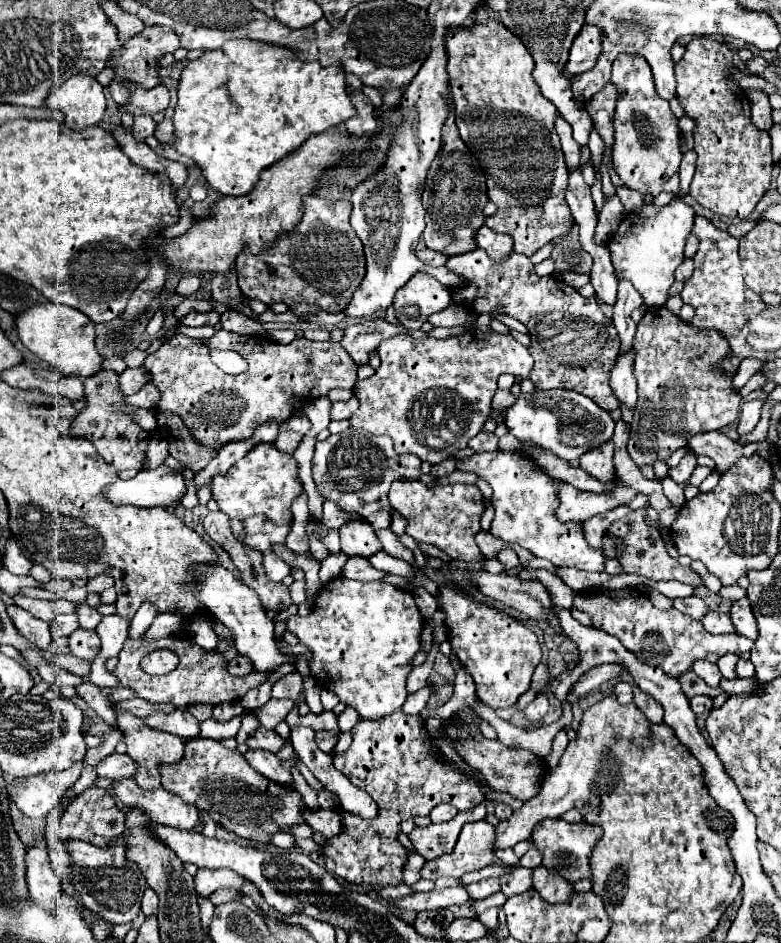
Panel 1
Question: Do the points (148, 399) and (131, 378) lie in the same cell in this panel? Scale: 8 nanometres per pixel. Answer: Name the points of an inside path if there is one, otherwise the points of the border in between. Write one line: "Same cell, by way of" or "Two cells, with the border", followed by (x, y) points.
Two cells, with the border (125, 396), (138, 393), (138, 391), (140, 391), (143, 388), (143, 386), (147, 385), (150, 381)

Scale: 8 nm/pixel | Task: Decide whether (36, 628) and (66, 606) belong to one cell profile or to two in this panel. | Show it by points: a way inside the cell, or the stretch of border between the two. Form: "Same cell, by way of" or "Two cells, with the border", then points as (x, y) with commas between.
Two cells, with the border (14, 604), (22, 607), (22, 609), (31, 613), (34, 617), (50, 622)

